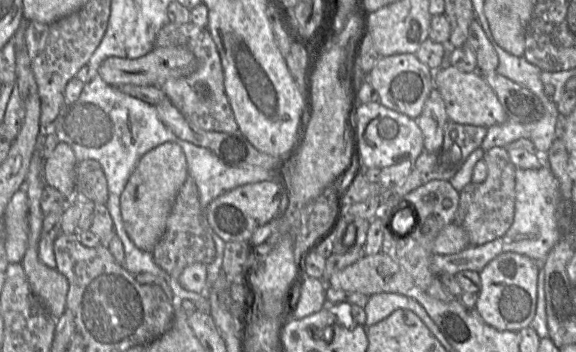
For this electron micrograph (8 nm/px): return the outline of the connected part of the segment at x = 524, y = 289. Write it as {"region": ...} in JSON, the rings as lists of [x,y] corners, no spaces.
{"region":[[[504,252],[480,272],[481,289],[475,311],[488,325],[499,331],[520,331],[531,325],[537,309],[537,282],[542,263],[515,252]]]}

